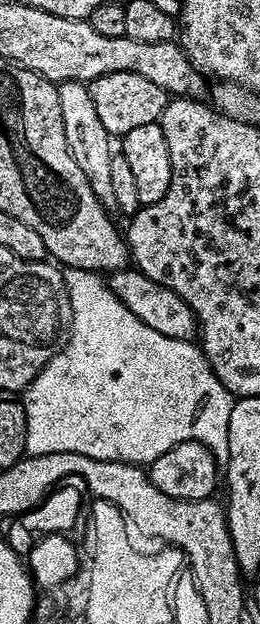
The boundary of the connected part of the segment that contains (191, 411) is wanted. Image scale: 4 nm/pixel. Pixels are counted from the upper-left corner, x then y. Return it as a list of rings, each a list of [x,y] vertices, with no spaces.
[[[70,268],[65,273],[66,292],[70,296],[70,317],[68,320],[68,336],[70,341],[66,349],[55,351],[54,356],[40,370],[40,374],[24,390],[21,397],[22,405],[26,411],[26,446],[25,451],[32,456],[40,454],[60,454],[71,452],[72,454],[84,454],[88,458],[98,460],[116,460],[125,464],[149,466],[154,459],[165,452],[173,452],[177,444],[189,444],[197,442],[203,444],[215,461],[225,462],[228,458],[228,418],[232,418],[232,406],[235,397],[220,382],[220,378],[210,368],[206,361],[206,355],[202,353],[201,347],[190,340],[177,340],[171,336],[165,336],[160,330],[152,330],[124,302],[118,298],[116,293],[101,280],[99,273],[84,268]]]

